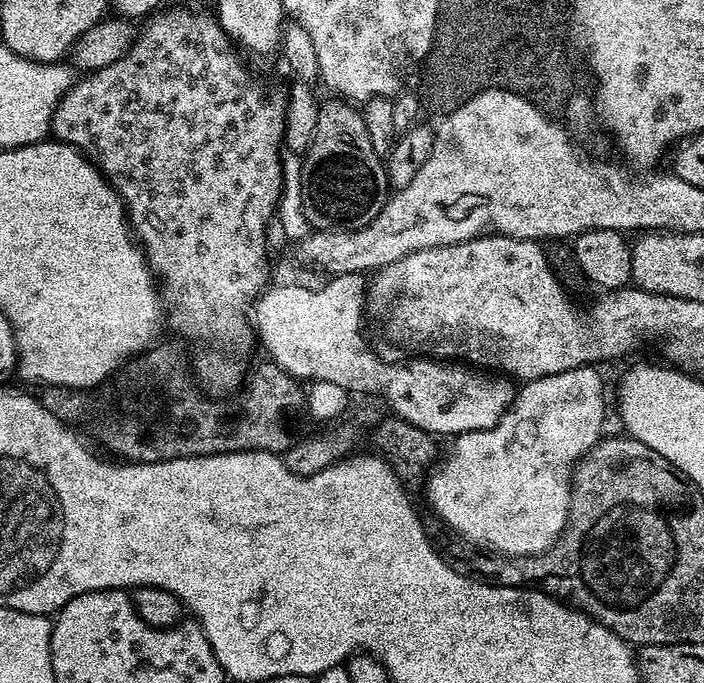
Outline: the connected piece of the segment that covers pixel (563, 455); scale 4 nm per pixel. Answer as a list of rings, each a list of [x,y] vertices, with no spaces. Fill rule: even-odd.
[[[592,366],[571,368],[558,374],[543,376],[537,380],[529,380],[519,385],[518,391],[512,397],[510,410],[492,428],[480,429],[477,432],[464,432],[451,441],[452,449],[444,456],[444,461],[431,469],[432,477],[428,480],[428,500],[434,511],[440,515],[444,524],[449,524],[460,536],[465,536],[472,544],[485,544],[496,552],[505,552],[505,557],[536,556],[545,552],[560,539],[568,527],[568,513],[572,511],[572,474],[577,463],[601,439],[600,427],[604,424],[604,384],[600,381],[597,369]]]

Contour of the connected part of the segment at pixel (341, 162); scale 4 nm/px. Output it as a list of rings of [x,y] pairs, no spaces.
[[[328,98],[328,101],[324,100],[319,105],[319,109],[312,141],[302,156],[302,210],[311,227],[316,230],[361,228],[378,218],[390,195],[385,161],[374,150],[374,142],[370,142],[370,130],[366,130],[366,122],[359,107],[340,98]]]

